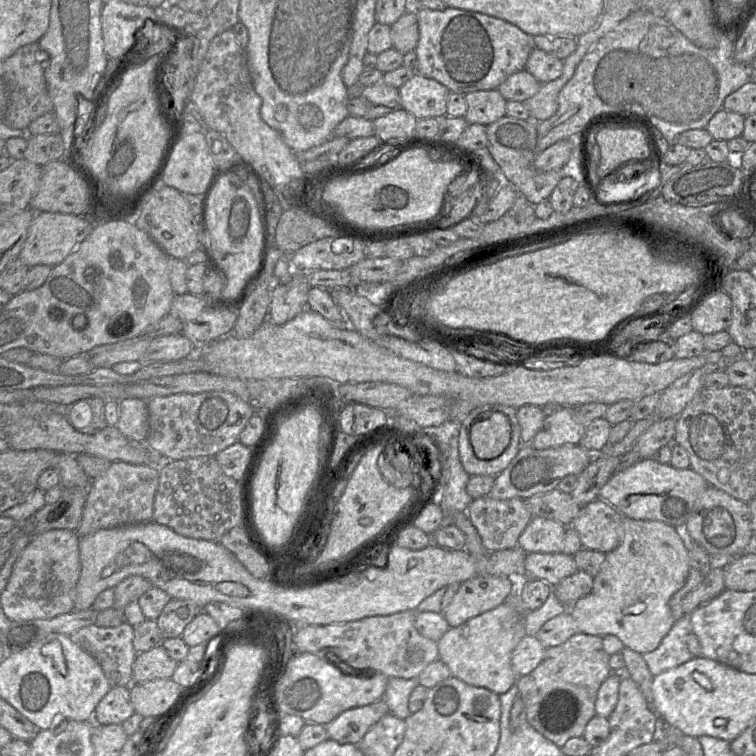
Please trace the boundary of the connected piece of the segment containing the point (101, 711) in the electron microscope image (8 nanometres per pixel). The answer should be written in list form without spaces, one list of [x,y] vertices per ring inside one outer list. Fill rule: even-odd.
[[[130,686],[113,687],[98,703],[93,723],[101,725],[122,724],[134,713]]]

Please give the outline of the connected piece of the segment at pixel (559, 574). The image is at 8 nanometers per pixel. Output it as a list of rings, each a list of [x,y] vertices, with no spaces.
[[[527,553],[524,561],[527,578],[540,579],[555,586],[578,571],[573,555],[558,553]]]

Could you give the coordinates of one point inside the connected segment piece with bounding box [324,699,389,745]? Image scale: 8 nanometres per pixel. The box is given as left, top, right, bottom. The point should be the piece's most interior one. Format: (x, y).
(350, 726)

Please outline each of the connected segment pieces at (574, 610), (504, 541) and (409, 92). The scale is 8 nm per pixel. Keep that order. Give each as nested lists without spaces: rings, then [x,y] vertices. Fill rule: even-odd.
[[[625,516],[622,517],[622,527],[623,540],[617,548],[605,553],[606,557],[601,565],[600,571],[594,576],[592,590],[578,599],[568,611],[577,624],[577,632],[602,637],[606,635],[614,635],[622,641],[625,647],[643,655],[654,651],[675,623],[675,619],[673,618],[669,607],[669,600],[686,581],[689,572],[689,552],[685,546],[685,535],[682,528],[676,528],[657,520],[635,520]]]
[[[488,496],[473,499],[467,509],[467,515],[477,529],[485,549],[489,552],[515,548],[519,536],[533,517],[525,500],[521,498],[500,500]]]
[[[416,72],[399,88],[401,108],[416,119],[447,115],[450,90],[438,81]]]

